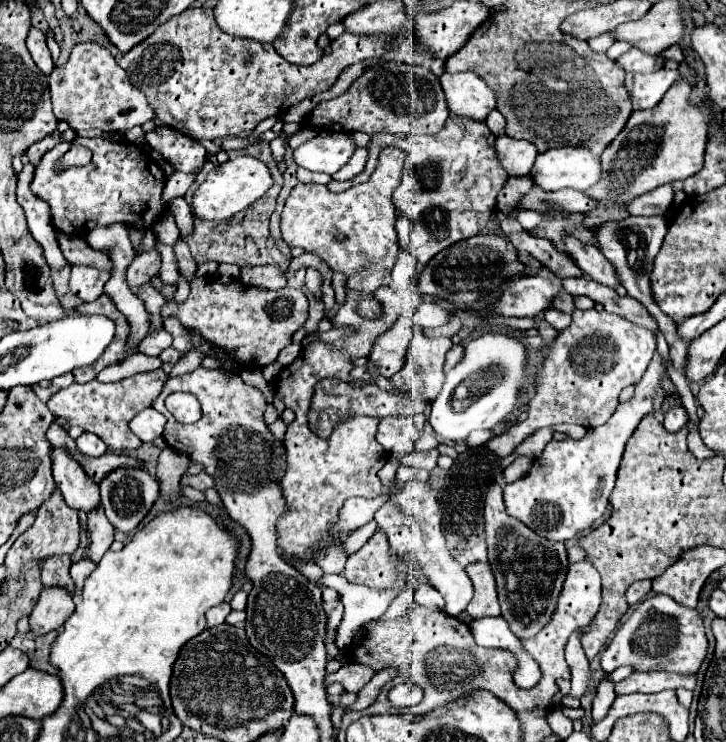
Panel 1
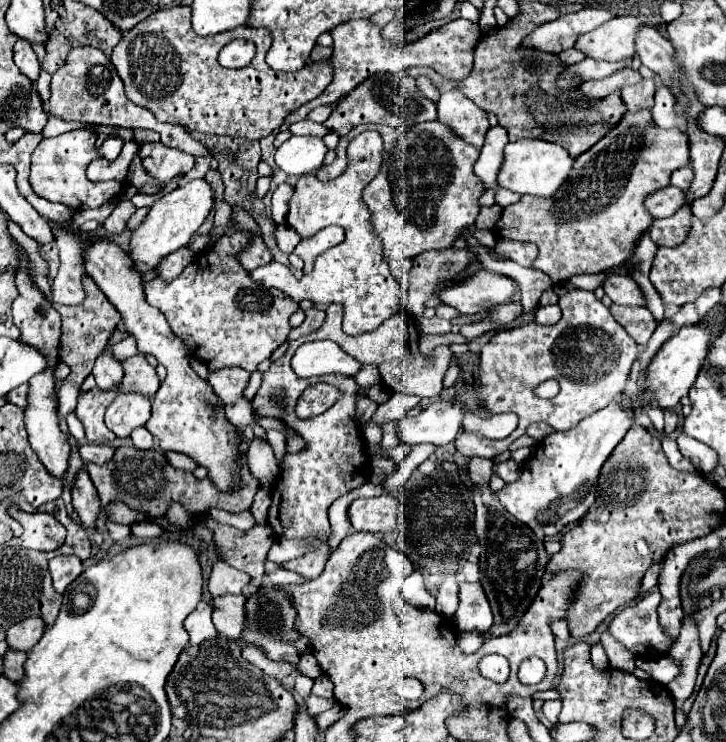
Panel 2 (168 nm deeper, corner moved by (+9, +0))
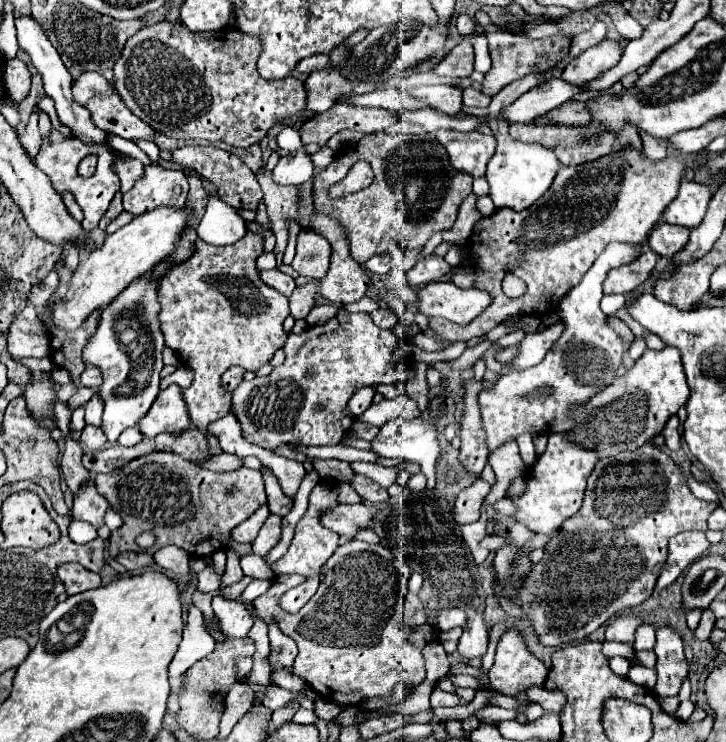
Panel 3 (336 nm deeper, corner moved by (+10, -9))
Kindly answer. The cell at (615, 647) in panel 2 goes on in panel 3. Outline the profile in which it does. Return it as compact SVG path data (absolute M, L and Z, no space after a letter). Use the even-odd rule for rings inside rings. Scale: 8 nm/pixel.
M618 616L608 624L604 636L606 636L608 642L620 642L620 644L630 646L636 624L640 624L640 620L636 616Z

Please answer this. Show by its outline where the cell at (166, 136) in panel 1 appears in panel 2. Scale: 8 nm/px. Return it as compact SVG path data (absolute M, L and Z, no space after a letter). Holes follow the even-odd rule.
M145 143L139 147L139 157L145 171L155 177L161 185L143 185L141 195L155 195L165 189L165 185L185 171L191 171L195 159L179 149L165 147L163 143Z

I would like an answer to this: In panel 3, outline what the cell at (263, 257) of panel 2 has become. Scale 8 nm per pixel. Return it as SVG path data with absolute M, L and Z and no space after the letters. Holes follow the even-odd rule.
M278 268L272 270L260 270L259 275L264 284L268 284L268 286L280 290L284 296L290 296L292 290L296 288L294 278L288 276L288 274L284 274L284 272L280 272Z

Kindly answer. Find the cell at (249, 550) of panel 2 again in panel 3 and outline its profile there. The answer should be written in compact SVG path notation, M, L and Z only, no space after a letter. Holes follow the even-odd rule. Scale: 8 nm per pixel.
M274 620L268 622L268 638L270 638L270 646L272 646L270 662L280 668L292 668L294 658L298 654L296 642L292 638L288 638L286 634L282 634L282 630L278 628L278 624Z

